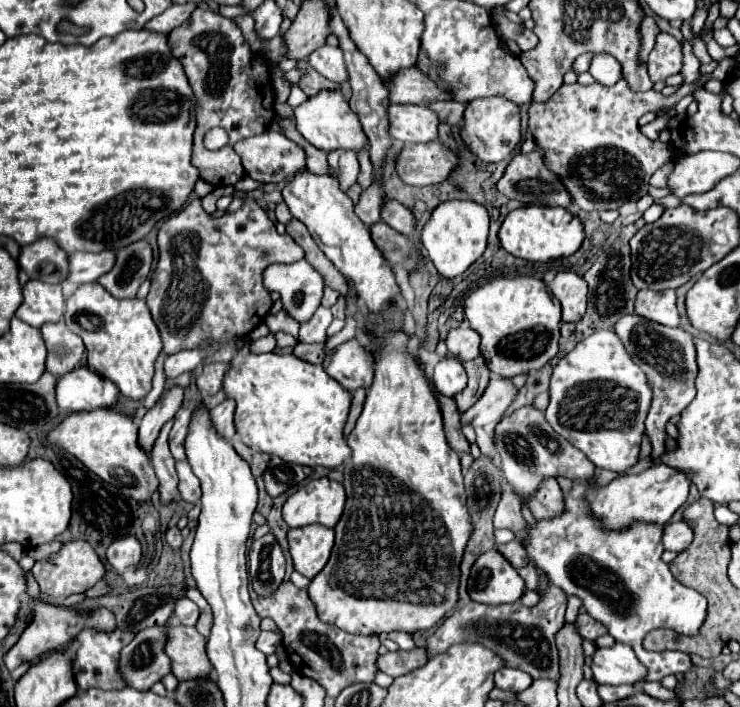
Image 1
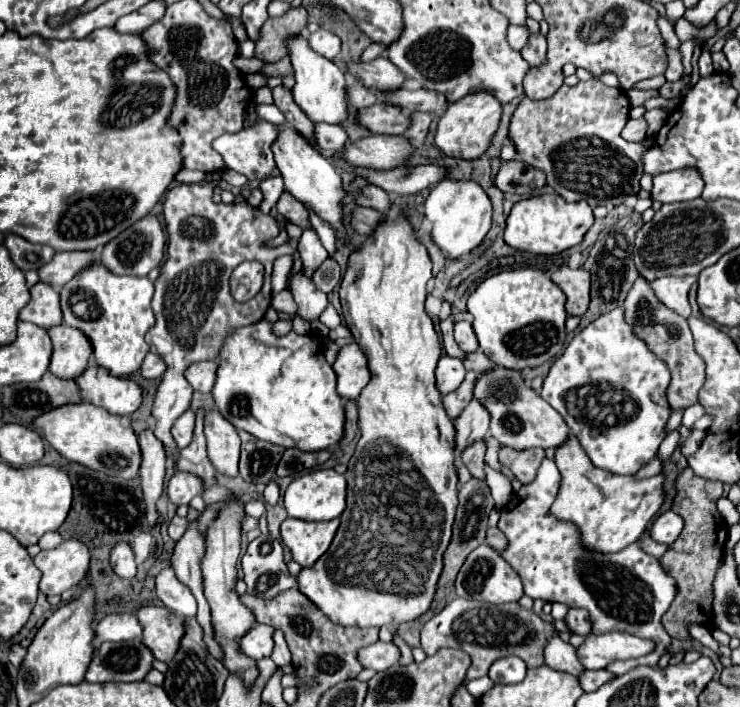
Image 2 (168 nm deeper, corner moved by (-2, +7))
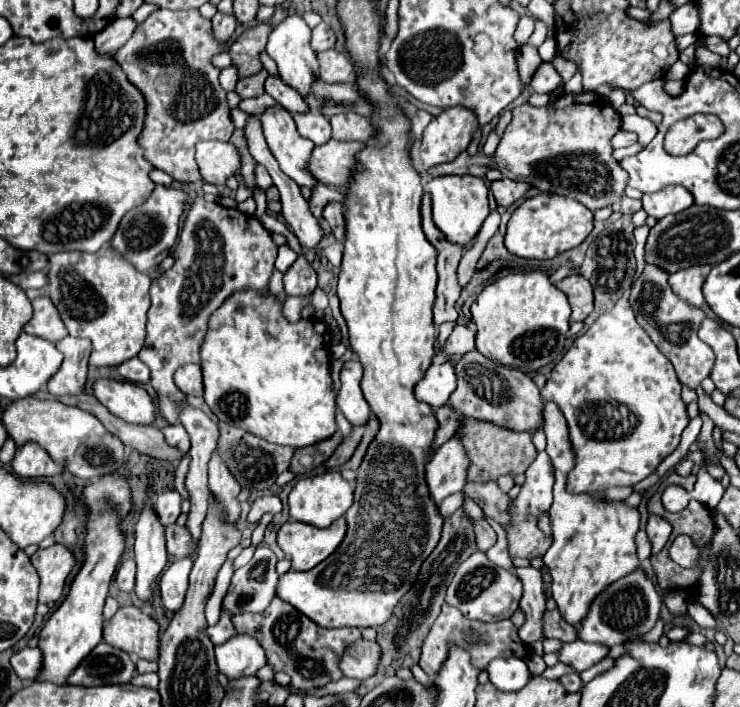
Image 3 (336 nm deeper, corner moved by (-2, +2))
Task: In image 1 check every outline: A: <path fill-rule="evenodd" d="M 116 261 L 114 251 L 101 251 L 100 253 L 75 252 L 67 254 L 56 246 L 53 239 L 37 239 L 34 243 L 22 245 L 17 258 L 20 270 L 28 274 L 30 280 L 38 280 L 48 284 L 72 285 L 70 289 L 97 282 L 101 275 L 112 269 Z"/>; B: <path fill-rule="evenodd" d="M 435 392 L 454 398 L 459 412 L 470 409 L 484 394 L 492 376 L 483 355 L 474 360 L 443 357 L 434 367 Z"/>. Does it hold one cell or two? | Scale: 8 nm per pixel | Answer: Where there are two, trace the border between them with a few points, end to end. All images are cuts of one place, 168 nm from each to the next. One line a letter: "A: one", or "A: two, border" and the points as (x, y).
A: two, border (68, 254), (68, 269), (66, 284)
B: two, border (457, 358), (467, 378), (465, 387), (452, 397)

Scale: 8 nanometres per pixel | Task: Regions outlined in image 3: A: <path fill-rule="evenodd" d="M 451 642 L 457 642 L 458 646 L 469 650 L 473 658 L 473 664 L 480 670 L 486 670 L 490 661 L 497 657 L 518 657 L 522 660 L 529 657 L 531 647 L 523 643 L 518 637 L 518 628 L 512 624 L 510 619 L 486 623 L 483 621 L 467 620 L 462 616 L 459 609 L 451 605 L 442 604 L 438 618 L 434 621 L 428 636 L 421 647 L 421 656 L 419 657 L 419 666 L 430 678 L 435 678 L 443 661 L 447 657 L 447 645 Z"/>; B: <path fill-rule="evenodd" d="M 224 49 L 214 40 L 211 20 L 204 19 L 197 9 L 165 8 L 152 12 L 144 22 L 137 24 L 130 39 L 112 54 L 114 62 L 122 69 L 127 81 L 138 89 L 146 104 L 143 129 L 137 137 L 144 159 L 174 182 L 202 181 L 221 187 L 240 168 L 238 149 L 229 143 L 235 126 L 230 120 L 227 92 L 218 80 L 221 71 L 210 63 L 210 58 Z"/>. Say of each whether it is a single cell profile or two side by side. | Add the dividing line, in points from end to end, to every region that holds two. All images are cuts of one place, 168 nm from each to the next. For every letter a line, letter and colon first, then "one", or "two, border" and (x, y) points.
A: one
B: two, border (228, 142), (206, 139), (199, 141), (194, 146), (194, 162), (203, 181)

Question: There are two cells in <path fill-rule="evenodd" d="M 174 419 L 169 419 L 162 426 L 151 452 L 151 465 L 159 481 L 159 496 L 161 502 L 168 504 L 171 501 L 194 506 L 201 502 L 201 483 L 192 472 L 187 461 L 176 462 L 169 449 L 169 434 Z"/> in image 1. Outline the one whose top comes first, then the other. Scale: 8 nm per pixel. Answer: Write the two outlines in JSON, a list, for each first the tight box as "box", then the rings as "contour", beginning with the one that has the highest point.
[{"box":[151,419,181,504],"contour":[[[169,419],[164,423],[151,452],[151,465],[159,481],[157,491],[159,491],[160,500],[164,504],[173,500],[178,503],[181,500],[178,494],[179,478],[177,478],[175,469],[176,461],[169,449],[169,434],[173,423],[174,419]]]},{"box":[175,461,201,506],"contour":[[[187,461],[176,462],[175,469],[177,478],[179,478],[178,494],[181,502],[194,506],[196,503],[201,502],[201,483],[192,472],[191,465]]]}]

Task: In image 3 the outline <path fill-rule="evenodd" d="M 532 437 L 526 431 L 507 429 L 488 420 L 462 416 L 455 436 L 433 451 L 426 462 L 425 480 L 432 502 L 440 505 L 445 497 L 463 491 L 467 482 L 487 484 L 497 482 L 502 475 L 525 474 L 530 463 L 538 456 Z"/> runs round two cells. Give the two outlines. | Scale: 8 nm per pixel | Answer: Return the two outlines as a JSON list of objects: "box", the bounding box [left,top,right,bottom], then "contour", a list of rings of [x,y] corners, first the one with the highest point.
[{"box":[455,416,538,484],"contour":[[[462,416],[455,436],[462,442],[467,460],[469,460],[466,481],[475,484],[497,482],[502,475],[525,474],[530,463],[538,456],[531,433],[507,429],[505,426],[498,426],[481,418]]]},{"box":[425,436,467,506],"contour":[[[453,436],[441,448],[433,451],[425,465],[427,492],[436,506],[449,495],[463,491],[467,483],[466,451],[457,436]]]}]

